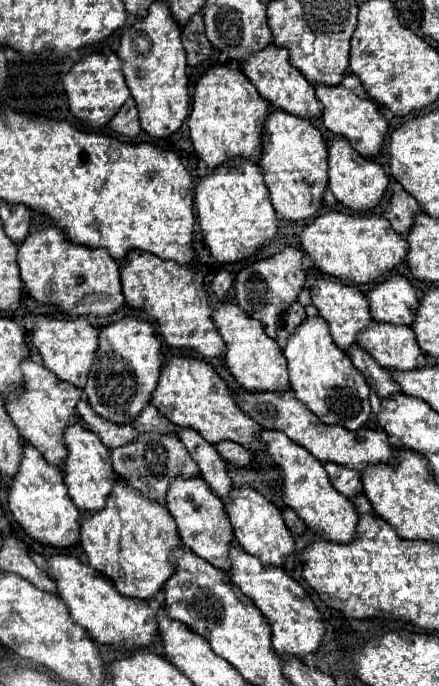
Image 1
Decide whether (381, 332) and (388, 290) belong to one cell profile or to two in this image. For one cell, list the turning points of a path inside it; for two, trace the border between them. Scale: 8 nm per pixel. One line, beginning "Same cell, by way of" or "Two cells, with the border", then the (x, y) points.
Two cells, with the border (372, 319), (381, 322), (395, 323), (396, 325), (411, 326)

